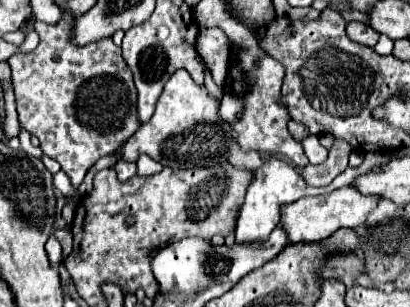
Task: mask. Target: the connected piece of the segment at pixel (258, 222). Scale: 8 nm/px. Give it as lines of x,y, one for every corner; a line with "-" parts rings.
372,152
367,153
366,156
364,154
364,160
358,168
348,167
343,173
335,177
329,187
311,187
311,185
307,185
303,181
303,177
299,175
299,171
293,165
289,165
289,163
277,159
277,157
269,157
261,167
257,167
253,171
253,181
247,187
245,203
243,203
243,207
239,211
239,219
237,219
237,231
235,231
237,241
263,241
279,225
279,209
281,209
283,203
293,203
293,201
309,195
309,193
319,193
319,195
331,193
335,189
349,185
355,177
369,172
375,166
381,165
377,161
378,159
375,159
375,157
378,158
379,156
373,156

